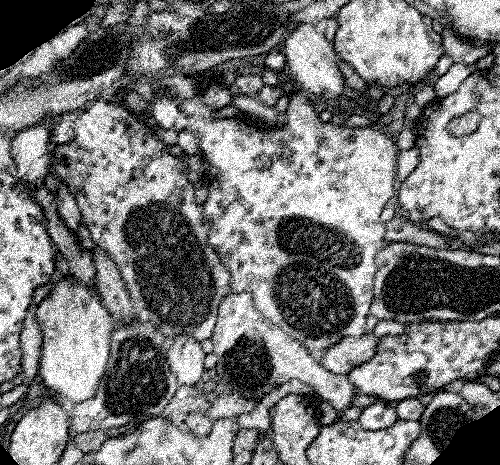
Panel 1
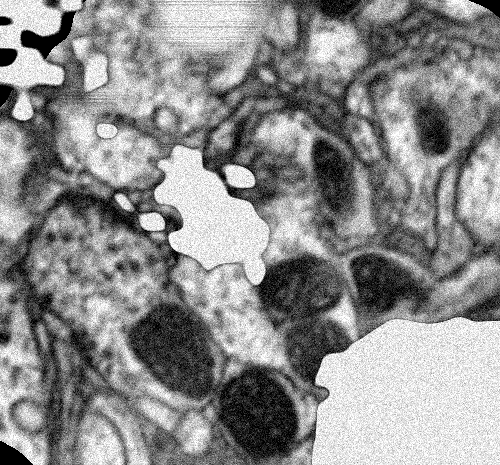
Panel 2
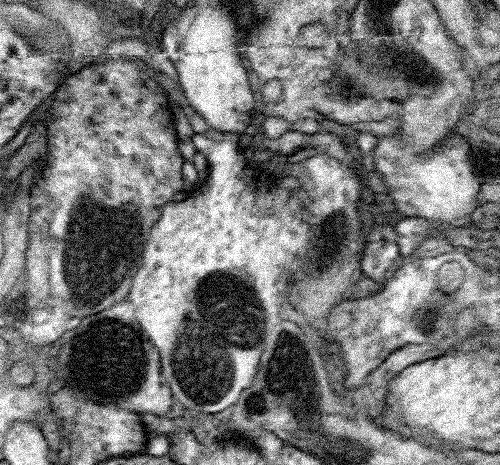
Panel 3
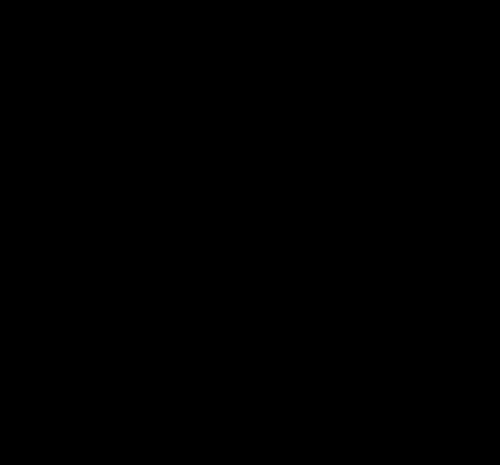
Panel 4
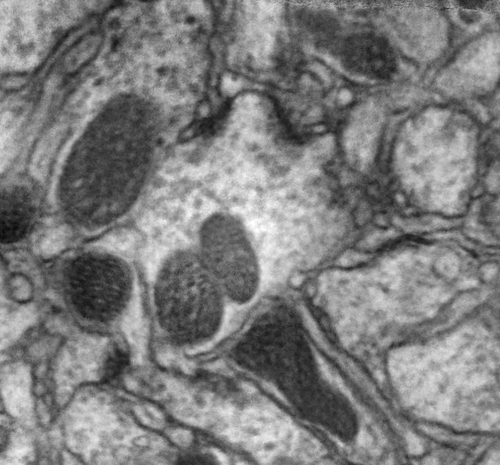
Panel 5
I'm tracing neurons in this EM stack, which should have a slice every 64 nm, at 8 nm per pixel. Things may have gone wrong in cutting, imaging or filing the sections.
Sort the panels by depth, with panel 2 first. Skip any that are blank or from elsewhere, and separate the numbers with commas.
2, 3, 5, 1

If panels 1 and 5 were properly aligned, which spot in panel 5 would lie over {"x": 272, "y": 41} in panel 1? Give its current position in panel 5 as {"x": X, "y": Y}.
{"x": 360, "y": 77}

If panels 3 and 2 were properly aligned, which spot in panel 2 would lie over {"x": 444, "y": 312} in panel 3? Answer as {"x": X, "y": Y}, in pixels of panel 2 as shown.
{"x": 439, "y": 122}

